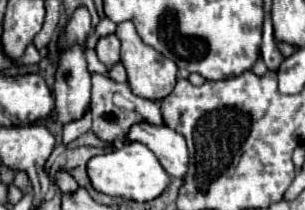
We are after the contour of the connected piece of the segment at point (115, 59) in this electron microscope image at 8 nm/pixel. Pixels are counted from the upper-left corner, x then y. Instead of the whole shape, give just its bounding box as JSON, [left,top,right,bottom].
[95,35,119,67]

